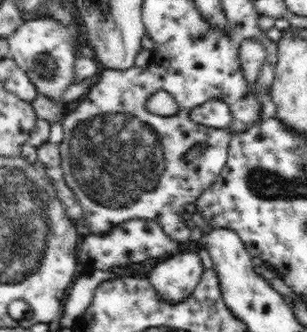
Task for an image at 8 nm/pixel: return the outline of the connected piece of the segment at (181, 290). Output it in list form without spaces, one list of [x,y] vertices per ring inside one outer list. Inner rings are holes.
[[[199,248],[195,251],[181,251],[162,262],[151,264],[147,279],[161,299],[176,303],[193,294],[205,270],[199,257]]]

